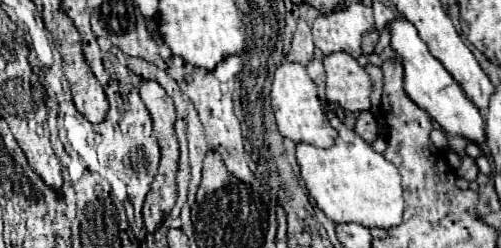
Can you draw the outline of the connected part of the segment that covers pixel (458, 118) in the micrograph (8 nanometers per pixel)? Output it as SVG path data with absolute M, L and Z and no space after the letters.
M397 17L393 21L387 23L387 29L391 33L391 49L397 53L405 75L403 75L403 89L409 95L409 99L421 107L423 111L427 111L427 115L431 119L435 119L441 129L445 133L451 135L461 135L473 143L481 143L485 141L485 121L479 113L479 109L465 97L463 89L459 87L459 83L447 73L447 69L443 67L441 61L437 61L427 45L419 39L417 29L405 19L405 17Z

